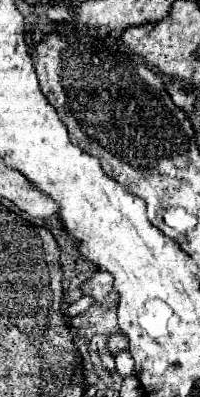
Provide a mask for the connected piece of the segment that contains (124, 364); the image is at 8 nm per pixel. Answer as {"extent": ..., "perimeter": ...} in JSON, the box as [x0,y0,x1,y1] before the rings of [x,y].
{"extent":[114,350,134,379],"perimeter":[[[127,350],[118,351],[114,355],[114,361],[116,361],[116,371],[126,379],[130,375],[134,375],[134,367],[132,367],[132,357],[128,355]]]}

